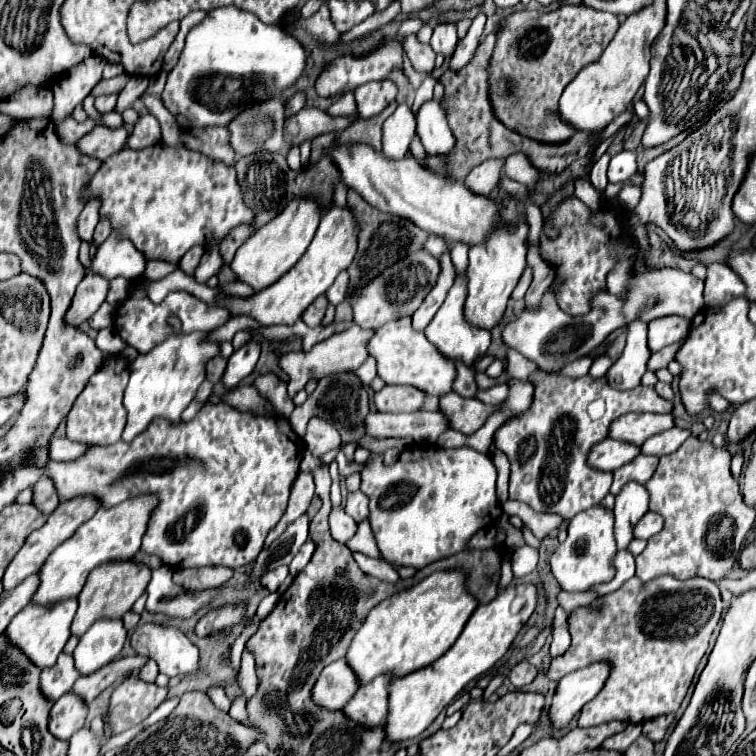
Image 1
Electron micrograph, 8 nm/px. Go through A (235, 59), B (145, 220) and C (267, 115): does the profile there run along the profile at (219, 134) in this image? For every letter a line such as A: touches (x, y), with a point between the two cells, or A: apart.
A: touches (204, 128)
B: touches (208, 156)
C: touches (230, 143)

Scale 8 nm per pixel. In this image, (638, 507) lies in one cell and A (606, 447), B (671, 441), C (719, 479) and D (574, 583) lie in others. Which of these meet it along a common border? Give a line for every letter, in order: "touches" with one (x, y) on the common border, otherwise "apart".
A: apart
B: apart
C: touches (649, 496)
D: touches (614, 530)

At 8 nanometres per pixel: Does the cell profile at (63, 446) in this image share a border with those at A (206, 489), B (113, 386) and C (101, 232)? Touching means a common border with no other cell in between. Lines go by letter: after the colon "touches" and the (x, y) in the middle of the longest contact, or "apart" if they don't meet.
A: touches (71, 459)
B: touches (75, 441)
C: apart

